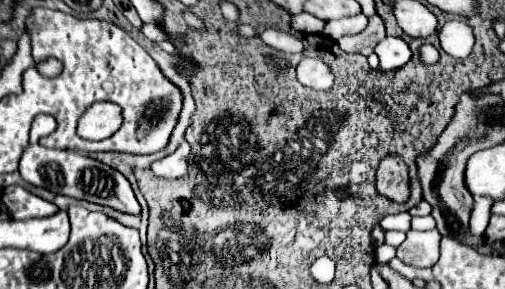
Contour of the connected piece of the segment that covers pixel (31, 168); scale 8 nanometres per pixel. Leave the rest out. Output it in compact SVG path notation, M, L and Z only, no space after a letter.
M30 142L26 146L26 150L22 152L22 158L18 162L18 172L32 186L40 186L40 188L46 188L46 190L56 192L56 194L74 196L80 200L112 206L120 212L140 214L140 204L132 192L130 182L118 170L114 170L114 168L110 168L94 158L82 156L78 152L52 150L52 148L40 146L38 142Z

